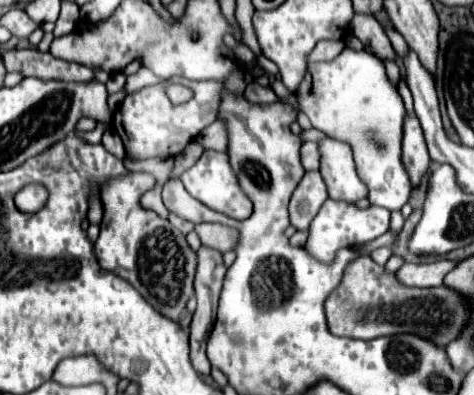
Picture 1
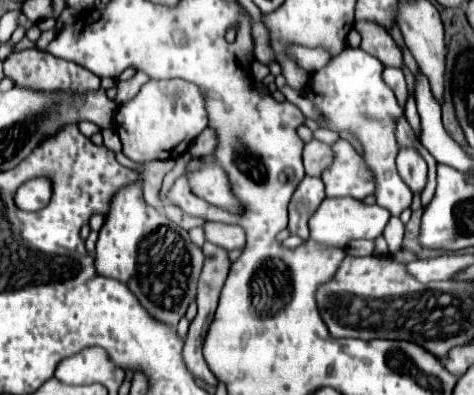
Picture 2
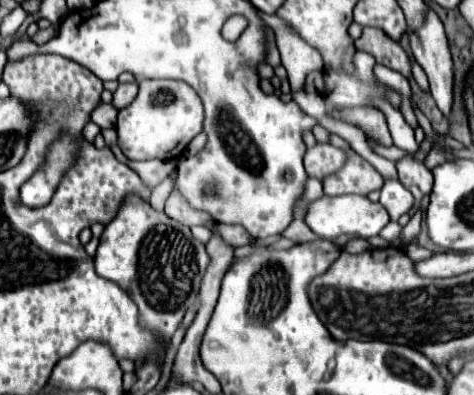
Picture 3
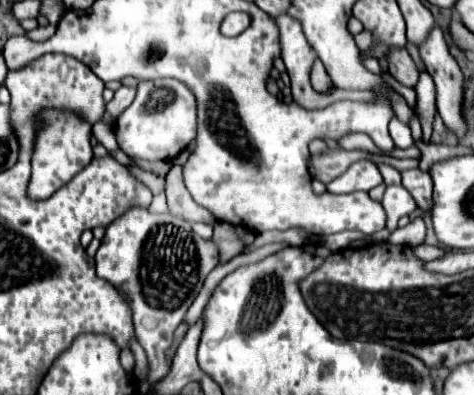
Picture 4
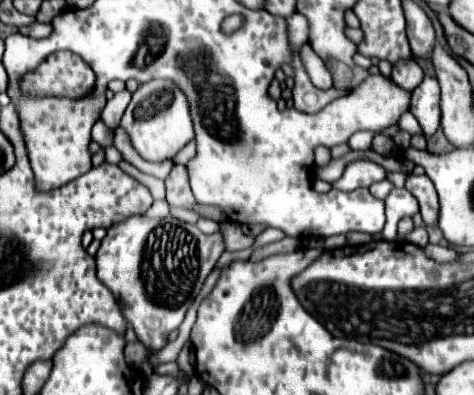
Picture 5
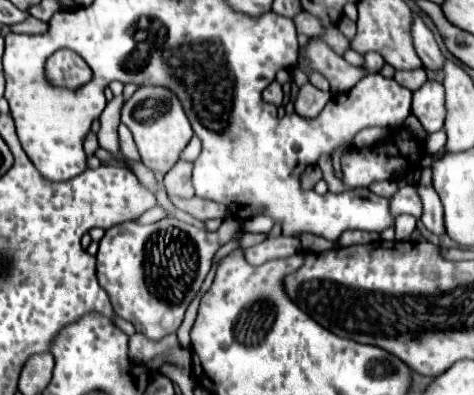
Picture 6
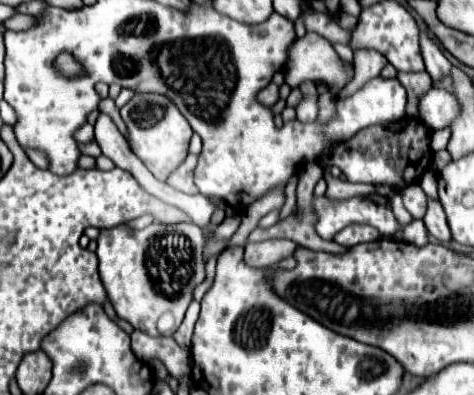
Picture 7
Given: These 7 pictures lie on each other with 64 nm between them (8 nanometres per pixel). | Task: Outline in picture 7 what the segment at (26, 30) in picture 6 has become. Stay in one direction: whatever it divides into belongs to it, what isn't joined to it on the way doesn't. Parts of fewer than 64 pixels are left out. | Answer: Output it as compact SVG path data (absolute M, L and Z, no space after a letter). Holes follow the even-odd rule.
M16 14L16 16L12 16L10 20L4 22L4 26L8 30L16 30L16 32L32 28L32 24L34 24L34 16L26 16L26 14Z

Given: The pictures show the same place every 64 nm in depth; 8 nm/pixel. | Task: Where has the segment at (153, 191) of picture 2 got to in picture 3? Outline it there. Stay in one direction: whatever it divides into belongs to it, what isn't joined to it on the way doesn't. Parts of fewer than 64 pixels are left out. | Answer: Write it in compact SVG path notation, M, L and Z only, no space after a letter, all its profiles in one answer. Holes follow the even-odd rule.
M148 160L148 162L128 162L128 166L132 166L138 176L142 178L144 186L148 190L154 190L174 168L176 168L176 162L174 160Z

